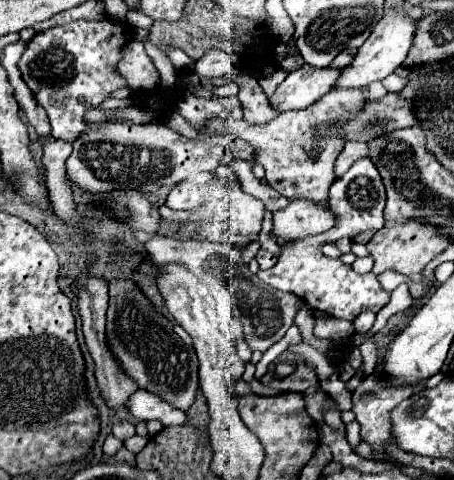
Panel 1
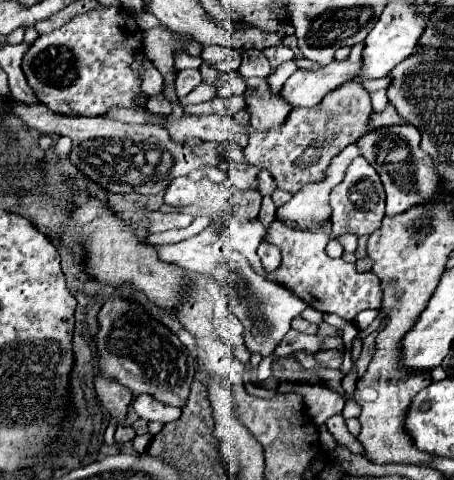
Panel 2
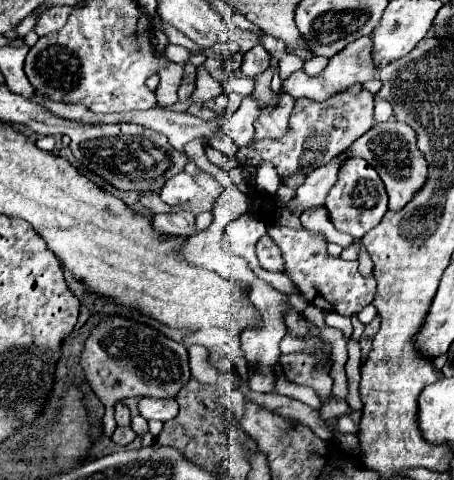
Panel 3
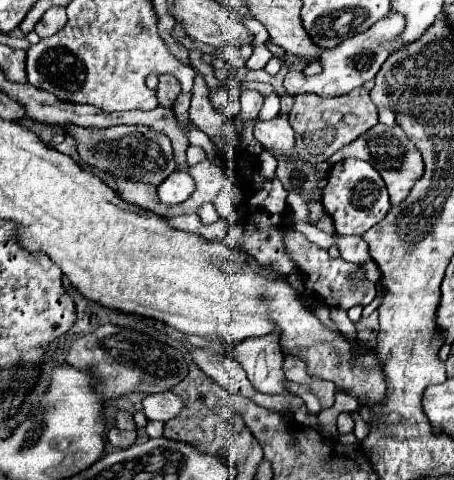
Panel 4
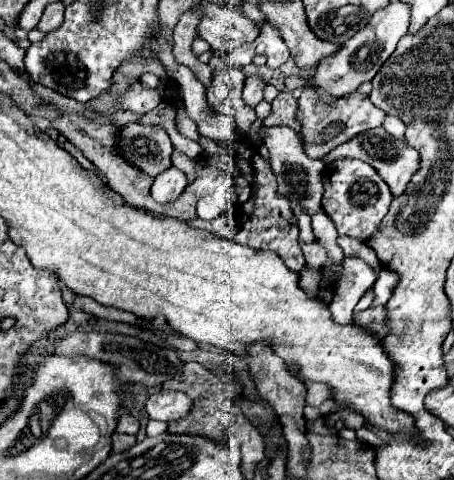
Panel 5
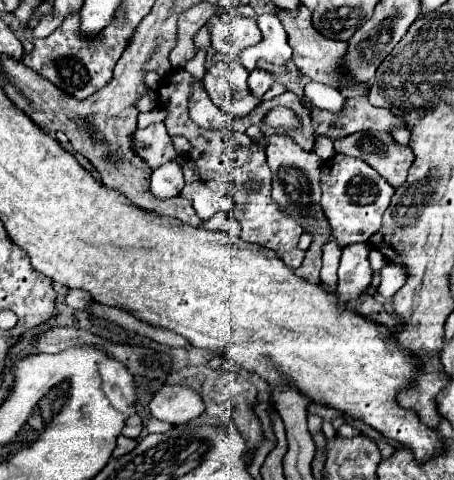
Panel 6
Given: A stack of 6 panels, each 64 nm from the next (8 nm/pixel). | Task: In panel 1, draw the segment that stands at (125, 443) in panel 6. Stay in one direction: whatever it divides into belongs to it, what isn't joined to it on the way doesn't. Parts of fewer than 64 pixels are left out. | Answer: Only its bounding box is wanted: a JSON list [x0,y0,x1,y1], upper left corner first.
[112,420,136,440]

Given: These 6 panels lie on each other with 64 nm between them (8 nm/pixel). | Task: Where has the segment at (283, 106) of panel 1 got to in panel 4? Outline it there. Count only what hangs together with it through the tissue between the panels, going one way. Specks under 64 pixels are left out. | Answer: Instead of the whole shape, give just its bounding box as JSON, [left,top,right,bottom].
[284,14,404,98]

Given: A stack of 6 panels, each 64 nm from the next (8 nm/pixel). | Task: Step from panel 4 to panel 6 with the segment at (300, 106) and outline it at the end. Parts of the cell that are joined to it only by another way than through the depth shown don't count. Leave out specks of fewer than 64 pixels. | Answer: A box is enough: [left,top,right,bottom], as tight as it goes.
[302,96,406,140]

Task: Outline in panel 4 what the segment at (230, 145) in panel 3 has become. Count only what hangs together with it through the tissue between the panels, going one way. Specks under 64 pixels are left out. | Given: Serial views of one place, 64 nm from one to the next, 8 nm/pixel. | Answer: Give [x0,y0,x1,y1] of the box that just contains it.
[189,74,227,136]

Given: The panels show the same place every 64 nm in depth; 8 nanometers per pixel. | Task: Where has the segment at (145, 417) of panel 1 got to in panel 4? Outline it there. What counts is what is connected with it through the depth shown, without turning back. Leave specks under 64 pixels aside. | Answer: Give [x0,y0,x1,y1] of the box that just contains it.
[142,392,182,420]

